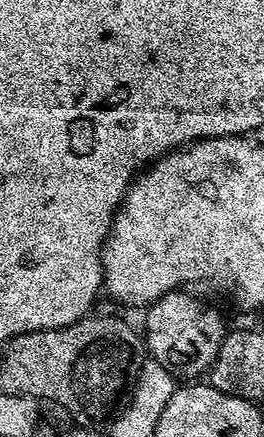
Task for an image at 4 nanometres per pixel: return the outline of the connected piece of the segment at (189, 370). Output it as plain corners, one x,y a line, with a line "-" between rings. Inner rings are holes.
179,289
149,304
144,330
144,347
149,358
158,362
178,381
194,381
205,376
220,353
220,345
228,327
222,324
222,315
198,303
194,293

